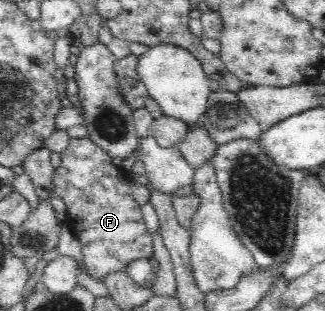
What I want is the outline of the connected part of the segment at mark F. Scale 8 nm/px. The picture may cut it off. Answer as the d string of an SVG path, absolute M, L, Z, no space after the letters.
M70 138L68 147L60 154L61 164L55 169L52 181L54 194L62 198L67 208L69 220L80 227L69 224L73 234L79 239L84 267L89 276L101 283L111 272L126 272L127 266L137 258L150 258L153 252L153 236L147 228L141 206L131 195L133 174L111 163L112 156L88 138Z

